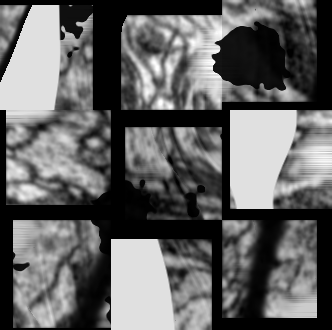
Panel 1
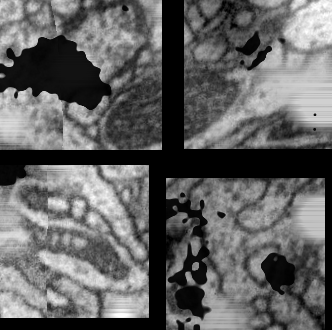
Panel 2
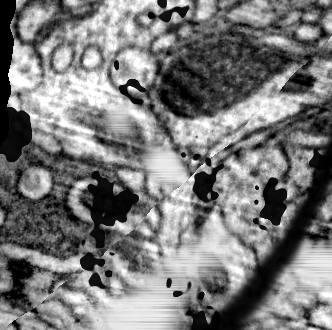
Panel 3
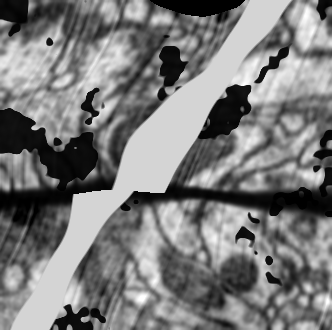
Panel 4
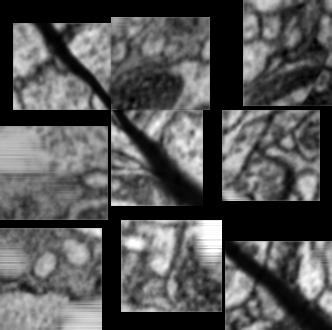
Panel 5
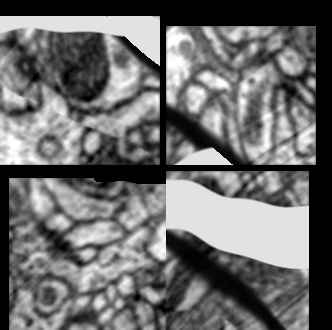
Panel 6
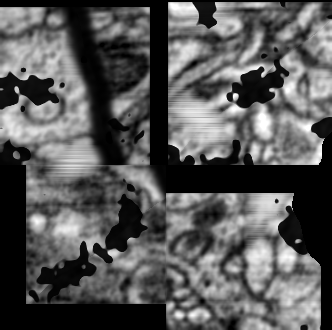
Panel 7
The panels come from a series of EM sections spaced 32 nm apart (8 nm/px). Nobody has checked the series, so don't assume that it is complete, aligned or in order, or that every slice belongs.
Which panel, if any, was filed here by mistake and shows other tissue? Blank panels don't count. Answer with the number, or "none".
none

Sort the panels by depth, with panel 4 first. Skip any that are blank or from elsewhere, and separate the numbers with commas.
4, 7, 6, 5, 2, 1, 3

